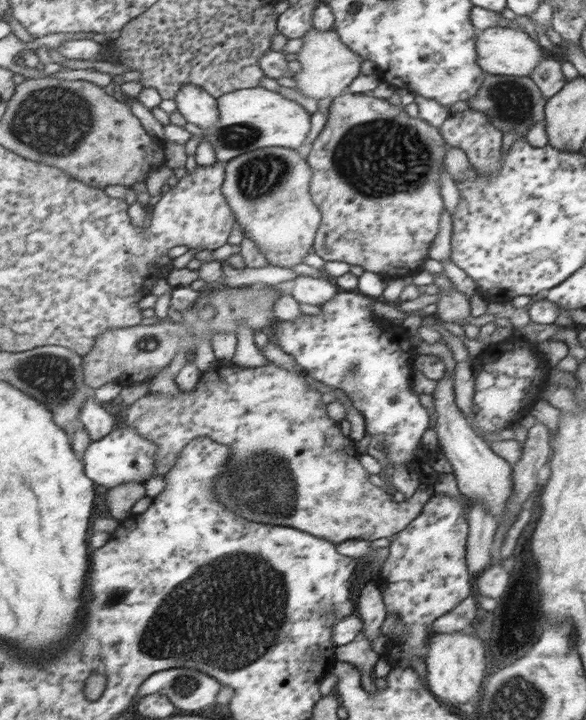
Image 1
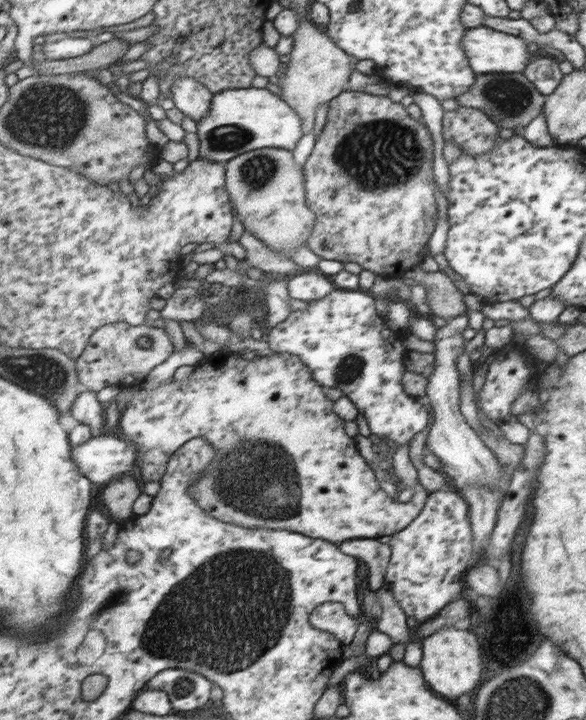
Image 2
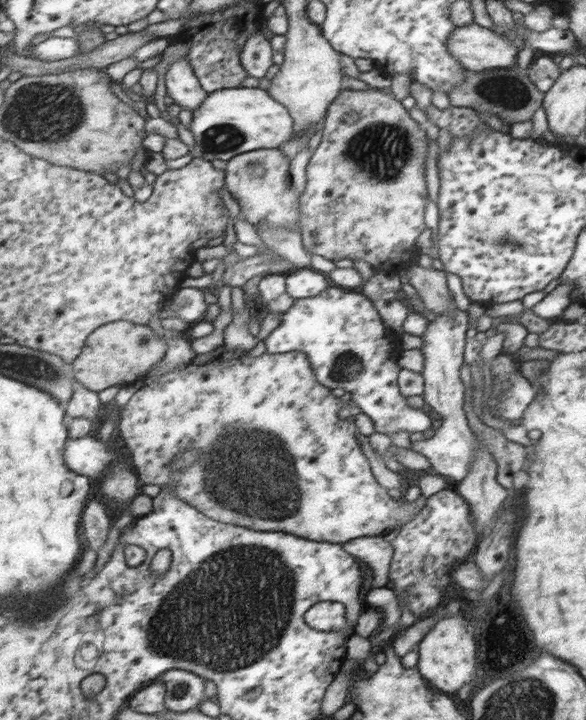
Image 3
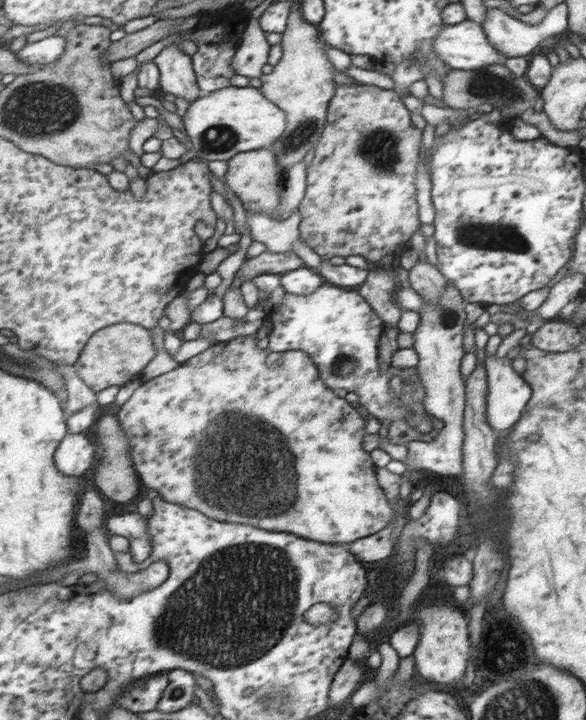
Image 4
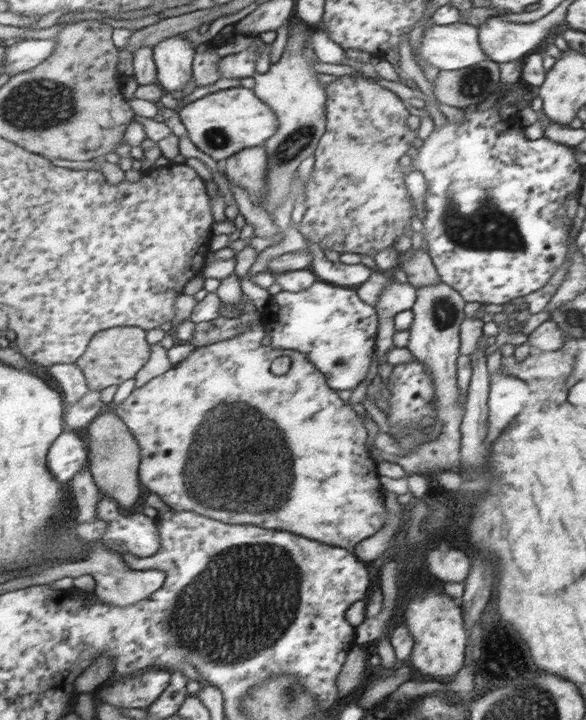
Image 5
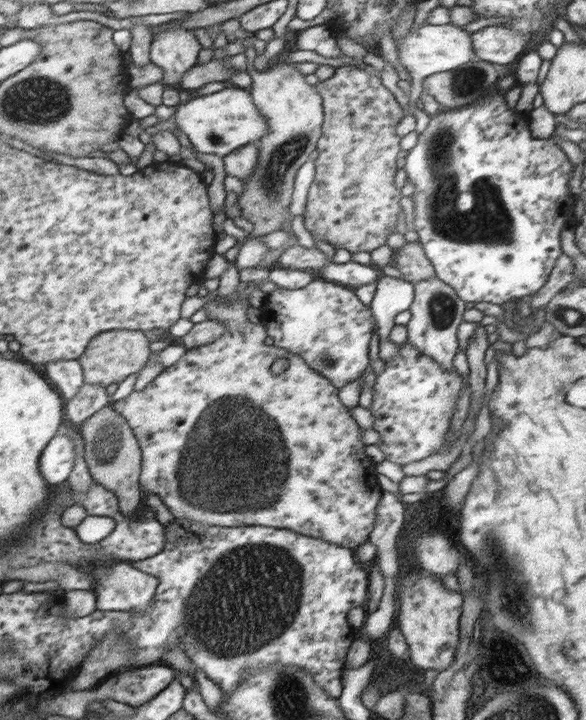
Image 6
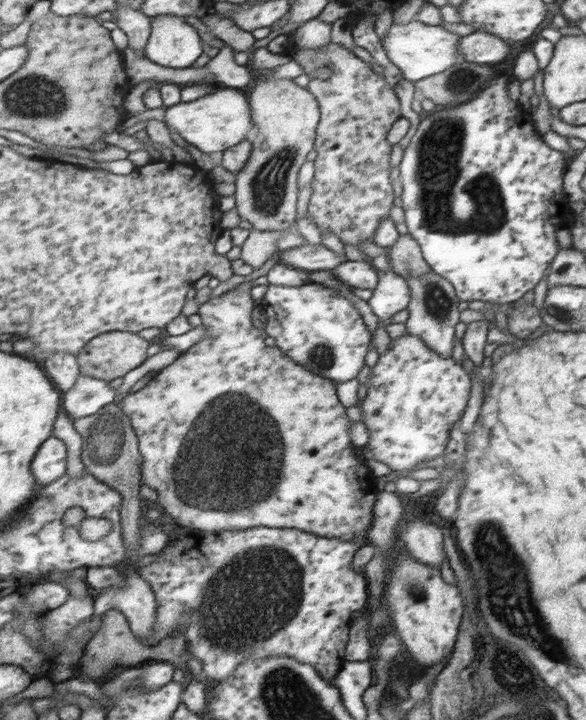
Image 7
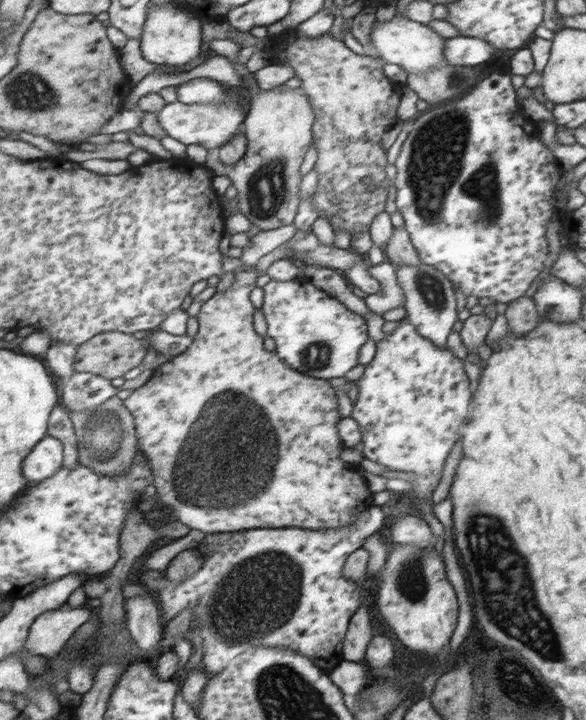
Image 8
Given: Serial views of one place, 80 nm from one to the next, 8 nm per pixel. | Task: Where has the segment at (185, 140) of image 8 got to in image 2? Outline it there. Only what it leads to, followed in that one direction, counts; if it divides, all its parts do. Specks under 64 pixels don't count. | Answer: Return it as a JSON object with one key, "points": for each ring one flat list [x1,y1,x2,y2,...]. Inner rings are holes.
{"points":[[240,88,240,89,229,89,228,91,221,91,214,95,212,100,212,105,208,115,203,117,199,122,197,122,197,133,199,134,199,138,201,138,201,156,207,156,209,161,223,162,223,161,231,161,233,158,237,156,245,155,245,152,252,152,253,150,263,149,263,148,283,148,293,150,295,146,297,146,297,142,301,140,301,136,304,134,304,124,301,120,301,117,297,114,297,111,287,104,286,100,280,98,279,95,273,94,269,90,264,88]]}

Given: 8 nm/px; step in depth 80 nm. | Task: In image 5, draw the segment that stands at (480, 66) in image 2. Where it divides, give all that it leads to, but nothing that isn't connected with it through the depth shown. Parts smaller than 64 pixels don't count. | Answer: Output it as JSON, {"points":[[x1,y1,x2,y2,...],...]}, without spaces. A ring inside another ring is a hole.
{"points":[[453,23,449,25,433,25,423,32,420,43,414,48,413,58,424,60,427,64,437,67,440,71,459,70,471,67,472,64,483,62,487,59,479,44,479,28,467,23]]}

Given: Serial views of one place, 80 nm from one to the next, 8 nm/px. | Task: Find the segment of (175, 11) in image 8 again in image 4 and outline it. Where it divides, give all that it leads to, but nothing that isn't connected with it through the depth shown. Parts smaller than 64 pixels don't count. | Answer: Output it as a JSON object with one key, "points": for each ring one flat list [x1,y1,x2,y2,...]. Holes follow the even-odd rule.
{"points":[[170,43,151,60,160,68,160,86,164,92,185,98,189,103,204,96,193,72,191,55,185,54,177,44]]}

